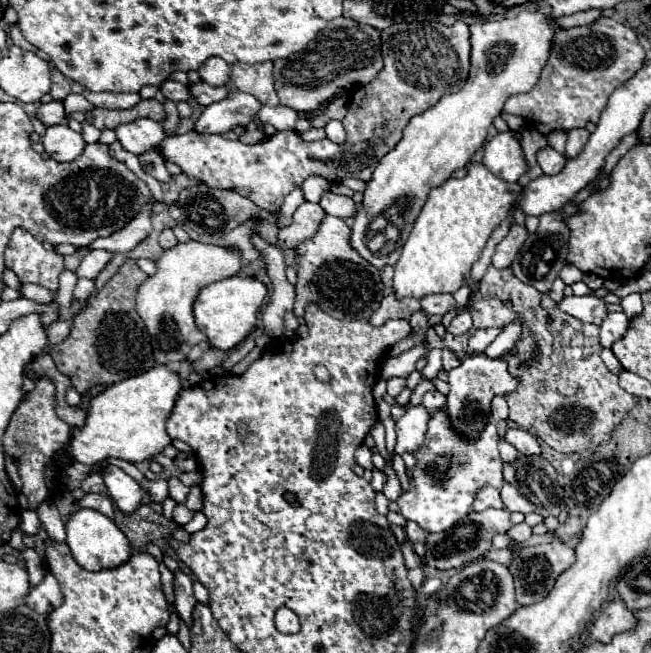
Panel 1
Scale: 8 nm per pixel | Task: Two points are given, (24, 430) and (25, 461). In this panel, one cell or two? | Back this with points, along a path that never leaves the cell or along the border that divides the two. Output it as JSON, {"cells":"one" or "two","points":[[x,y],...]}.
{"cells":"one","points":[[25,446]]}

